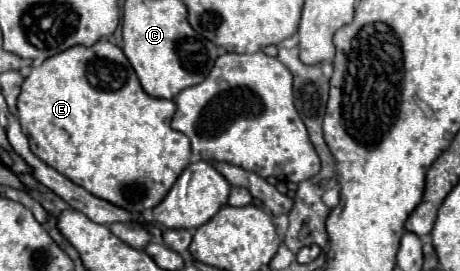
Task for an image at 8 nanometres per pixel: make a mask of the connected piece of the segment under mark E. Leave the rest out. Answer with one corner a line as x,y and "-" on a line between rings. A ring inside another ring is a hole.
100,39
96,45
92,47
84,47
84,45
74,45
54,57
48,57
42,65
34,67
32,73
24,79
22,83
22,93
18,97
18,119
20,119
20,125
22,125
22,131
24,135
30,139
30,149
36,157
40,157
46,165
50,165
52,169
56,169
58,173
62,173
64,177
68,177
72,183
76,185
82,185
88,193
128,211
128,213
142,213
146,209
154,209
164,197
166,193
170,191
170,187
174,185
174,181
178,179
178,175
188,167
190,163
190,157
192,157
192,151
190,151
190,141
184,133
180,131
174,131
170,127
170,121
172,121
172,115
176,113
176,103
174,101
168,101
168,99
154,99
150,95
144,93
144,89
140,87
140,81
132,69
132,65
128,63
126,55
122,53
120,47
112,45
110,41
104,41

